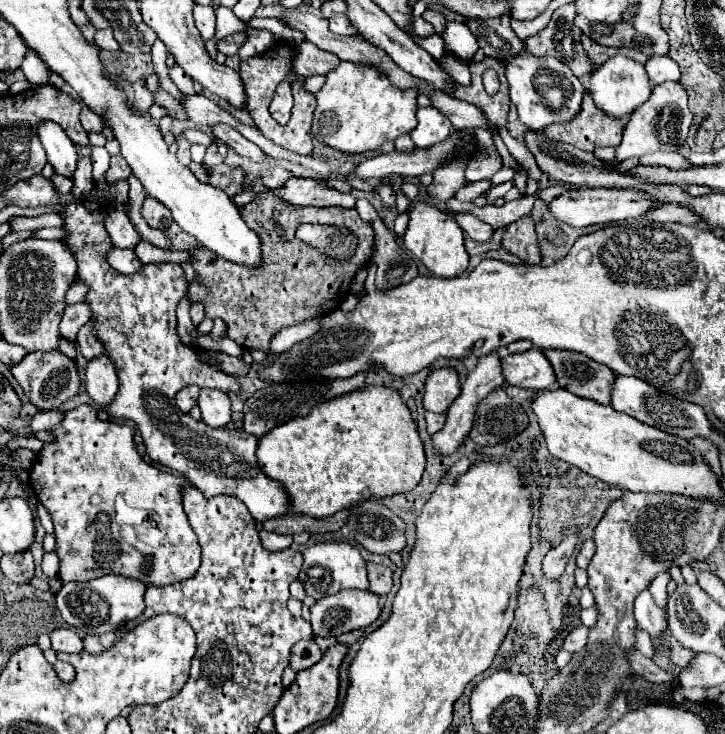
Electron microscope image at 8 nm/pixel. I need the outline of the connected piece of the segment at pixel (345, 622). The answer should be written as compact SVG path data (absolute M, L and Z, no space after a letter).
M342 590L318 600L310 612L316 636L338 636L370 626L380 618L382 608L378 596L370 590Z

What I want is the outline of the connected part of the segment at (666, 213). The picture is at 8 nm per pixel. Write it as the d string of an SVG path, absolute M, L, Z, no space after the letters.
M658 204L654 212L646 214L654 222L680 222L680 224L700 224L700 218L684 206L678 204Z

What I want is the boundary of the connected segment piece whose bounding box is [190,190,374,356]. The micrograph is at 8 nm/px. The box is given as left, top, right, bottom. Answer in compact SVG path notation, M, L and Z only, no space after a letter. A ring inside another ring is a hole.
M272 190L256 194L256 198L240 210L240 214L244 222L262 238L264 268L260 272L248 270L216 256L206 248L190 250L194 254L192 266L198 274L198 278L190 284L190 300L202 302L208 318L222 318L228 326L228 336L236 344L242 348L258 348L266 356L272 356L270 340L284 326L304 322L306 318L324 316L340 306L350 292L350 282L354 280L356 272L370 262L374 232L354 208L294 208L280 196L274 196ZM304 222L352 230L352 234L358 238L356 252L348 260L334 260L316 248L310 248L310 244L302 244L302 240L296 238L296 228Z

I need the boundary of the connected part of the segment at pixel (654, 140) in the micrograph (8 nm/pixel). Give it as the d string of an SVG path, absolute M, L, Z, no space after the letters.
M666 82L652 88L650 98L634 112L630 122L624 128L622 142L616 148L616 162L626 158L640 158L650 152L678 152L686 144L688 128L692 124L692 112L688 110L688 94L678 82Z

